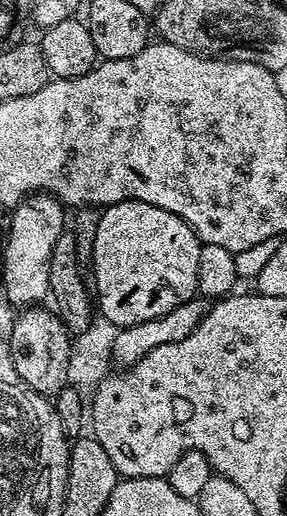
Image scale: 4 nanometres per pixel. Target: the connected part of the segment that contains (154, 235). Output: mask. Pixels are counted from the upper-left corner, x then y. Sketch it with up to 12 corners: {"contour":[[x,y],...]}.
{"contour":[[103,207],[94,302],[123,328],[197,297],[200,237],[166,208]]}

